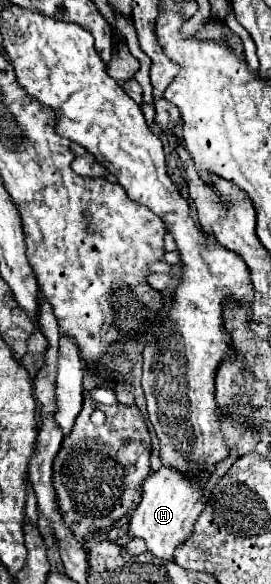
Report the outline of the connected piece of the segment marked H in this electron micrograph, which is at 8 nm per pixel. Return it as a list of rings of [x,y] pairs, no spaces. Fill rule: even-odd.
[[[230,448],[230,454],[224,460],[220,460],[216,464],[214,472],[208,476],[206,486],[200,480],[194,480],[176,468],[160,466],[160,470],[150,474],[142,484],[142,500],[136,506],[136,510],[130,514],[128,534],[134,538],[142,538],[146,542],[148,550],[154,552],[156,556],[172,560],[172,552],[174,552],[176,544],[180,544],[180,540],[184,540],[184,536],[188,536],[188,532],[192,532],[192,524],[194,524],[196,516],[202,512],[202,508],[206,506],[212,486],[228,472],[228,468],[236,462],[236,458],[238,458],[238,450]]]

